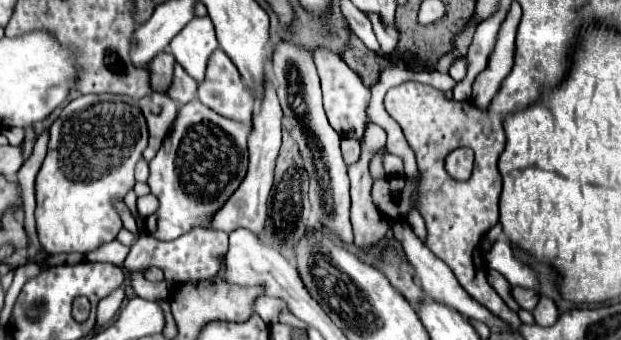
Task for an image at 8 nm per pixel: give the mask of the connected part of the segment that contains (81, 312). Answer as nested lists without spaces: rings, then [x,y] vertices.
[[[78,297],[78,299],[74,301],[72,317],[82,323],[82,321],[86,321],[88,315],[90,315],[90,303],[88,303],[88,299],[86,299],[86,297]]]

